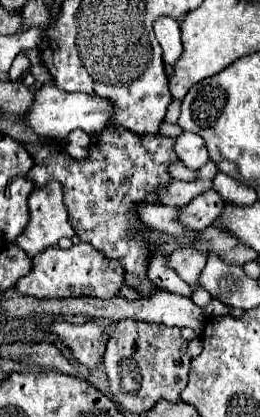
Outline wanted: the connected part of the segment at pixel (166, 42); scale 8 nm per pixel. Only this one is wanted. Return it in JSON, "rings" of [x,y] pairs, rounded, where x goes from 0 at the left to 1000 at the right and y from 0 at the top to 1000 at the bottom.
{"rings":[[[615,43],[615,53],[600,53],[592,62],[592,77],[631,120],[631,149],[669,158],[708,125],[692,58],[669,43]]]}

